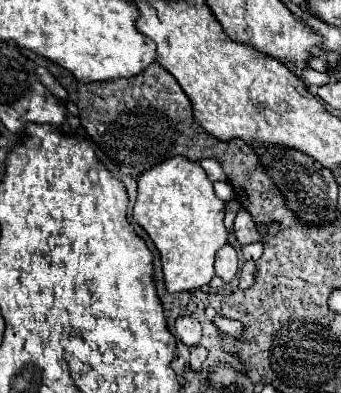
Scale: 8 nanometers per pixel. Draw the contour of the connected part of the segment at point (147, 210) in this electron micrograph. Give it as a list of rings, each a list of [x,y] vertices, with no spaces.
[[[174,156],[174,160],[166,160],[140,176],[134,220],[148,232],[160,252],[168,292],[198,290],[216,276],[214,256],[228,242],[224,214],[226,204],[214,194],[212,182],[198,162]]]

